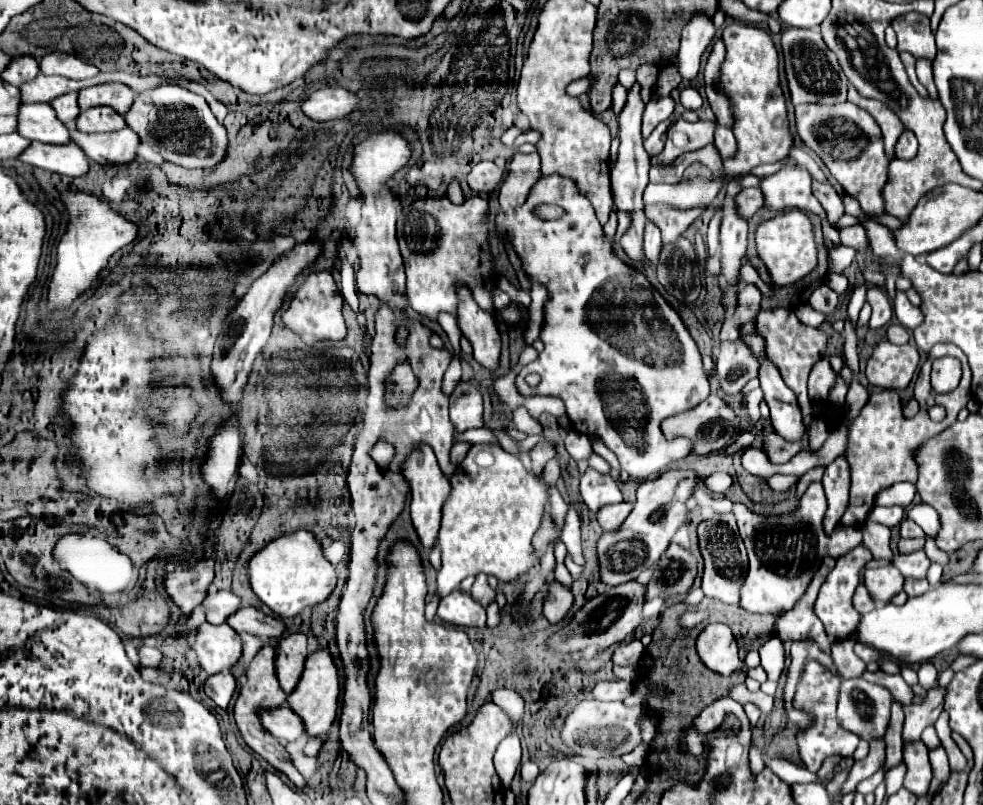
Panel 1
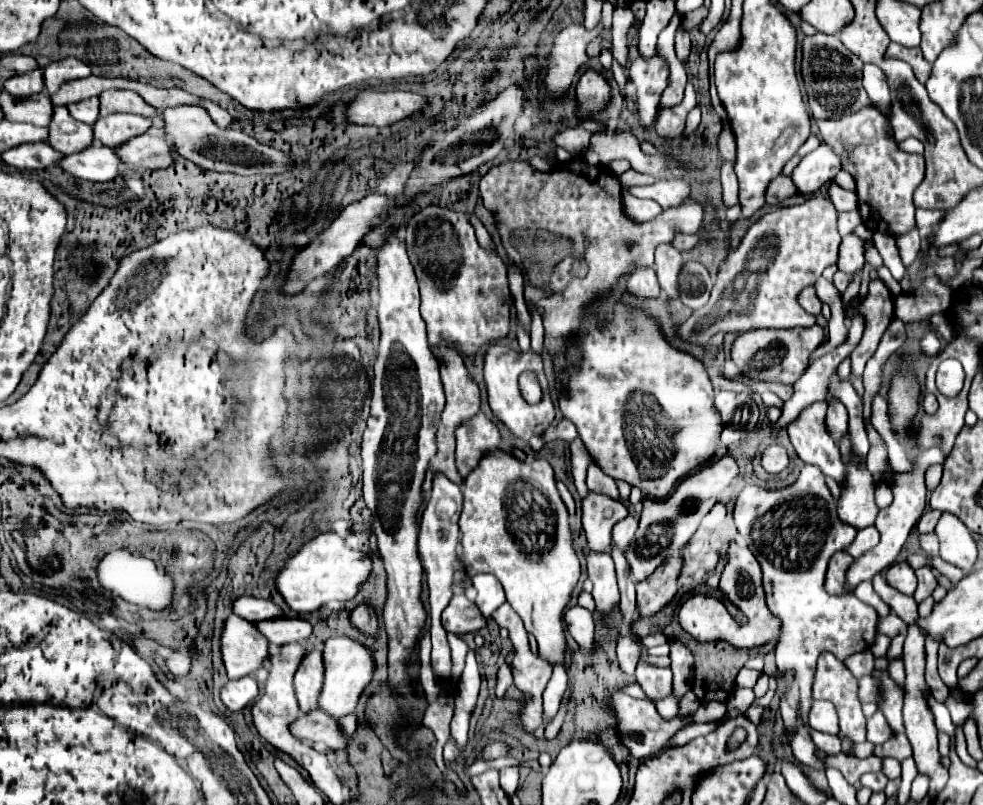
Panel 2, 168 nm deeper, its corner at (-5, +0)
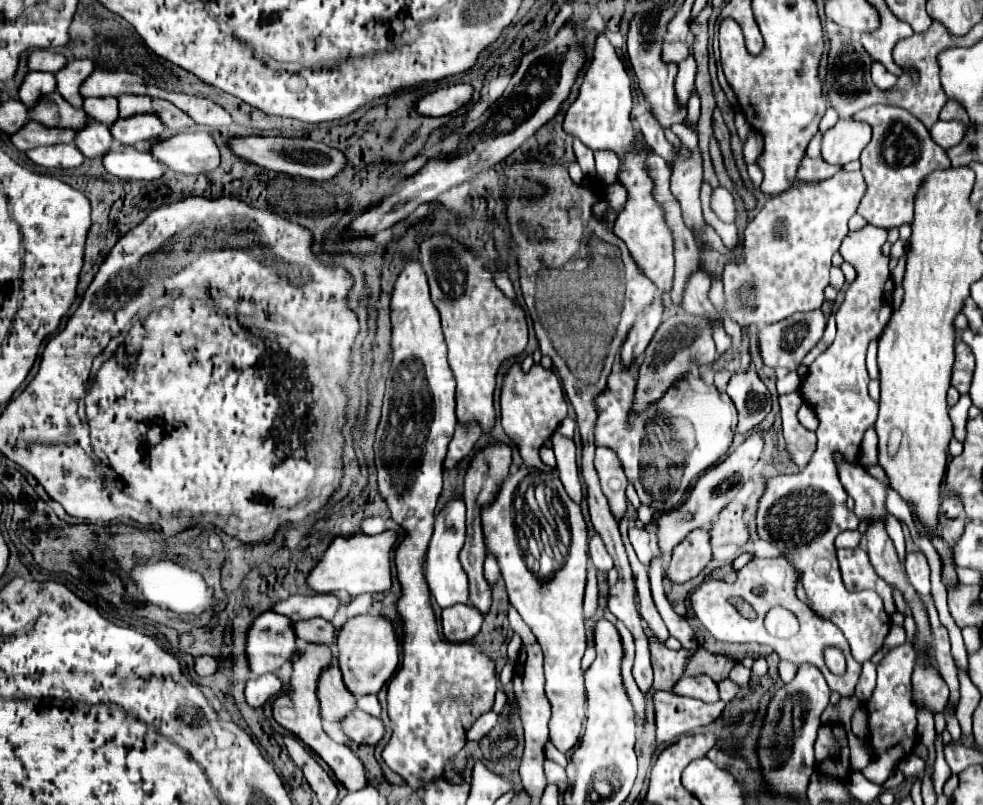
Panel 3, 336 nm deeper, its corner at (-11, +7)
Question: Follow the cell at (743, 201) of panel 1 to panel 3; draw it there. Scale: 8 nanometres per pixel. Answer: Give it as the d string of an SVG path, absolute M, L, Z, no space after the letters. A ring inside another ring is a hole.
M804 158L800 164L800 172L798 172L796 180L820 182L820 180L826 180L828 176L834 176L840 170L842 170L842 166L832 166L832 164L824 162L822 158Z

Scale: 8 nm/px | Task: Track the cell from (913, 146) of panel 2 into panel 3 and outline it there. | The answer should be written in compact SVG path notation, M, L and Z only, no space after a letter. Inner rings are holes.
M950 120L950 122L936 122L936 128L930 130L932 138L942 146L942 148L952 148L960 144L966 136L966 124L960 120Z

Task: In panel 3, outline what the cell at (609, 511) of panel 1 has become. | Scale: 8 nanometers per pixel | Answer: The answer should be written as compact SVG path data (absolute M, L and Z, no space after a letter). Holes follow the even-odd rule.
M632 526L632 528L630 528L630 542L632 542L632 546L634 546L640 562L642 562L644 566L650 566L650 562L652 562L652 558L654 558L654 546L652 546L652 536L650 536L650 532L648 532L646 528L640 530L640 528Z

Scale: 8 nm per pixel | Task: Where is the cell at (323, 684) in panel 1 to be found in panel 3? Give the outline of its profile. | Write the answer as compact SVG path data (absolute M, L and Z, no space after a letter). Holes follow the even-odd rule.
M362 614L348 618L338 632L336 644L336 656L340 670L344 674L344 682L348 684L348 690L354 692L354 696L378 694L378 690L392 678L400 664L400 642L394 632L392 620L386 616Z

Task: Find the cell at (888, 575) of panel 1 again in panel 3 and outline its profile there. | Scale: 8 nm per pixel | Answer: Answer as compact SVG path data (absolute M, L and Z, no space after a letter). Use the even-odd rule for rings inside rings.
M910 552L904 562L906 576L920 596L930 594L930 566L922 552Z

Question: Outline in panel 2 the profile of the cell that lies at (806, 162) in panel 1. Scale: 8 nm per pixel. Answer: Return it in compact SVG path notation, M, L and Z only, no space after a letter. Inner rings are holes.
M832 180L827 190L828 196L838 211L851 211L858 207L855 192L844 190Z

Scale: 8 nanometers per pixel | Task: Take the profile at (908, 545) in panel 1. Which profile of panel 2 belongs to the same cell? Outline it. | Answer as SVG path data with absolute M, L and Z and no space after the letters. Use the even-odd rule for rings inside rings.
M926 533L920 537L920 547L926 555L938 555L938 537L934 533Z

